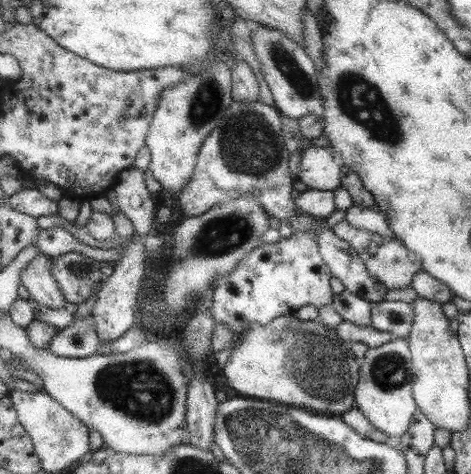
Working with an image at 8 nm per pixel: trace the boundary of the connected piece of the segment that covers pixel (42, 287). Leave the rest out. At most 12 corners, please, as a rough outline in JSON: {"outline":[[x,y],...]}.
{"outline":[[40,254],[22,272],[33,300],[61,309],[70,304],[54,277],[53,260]]}

